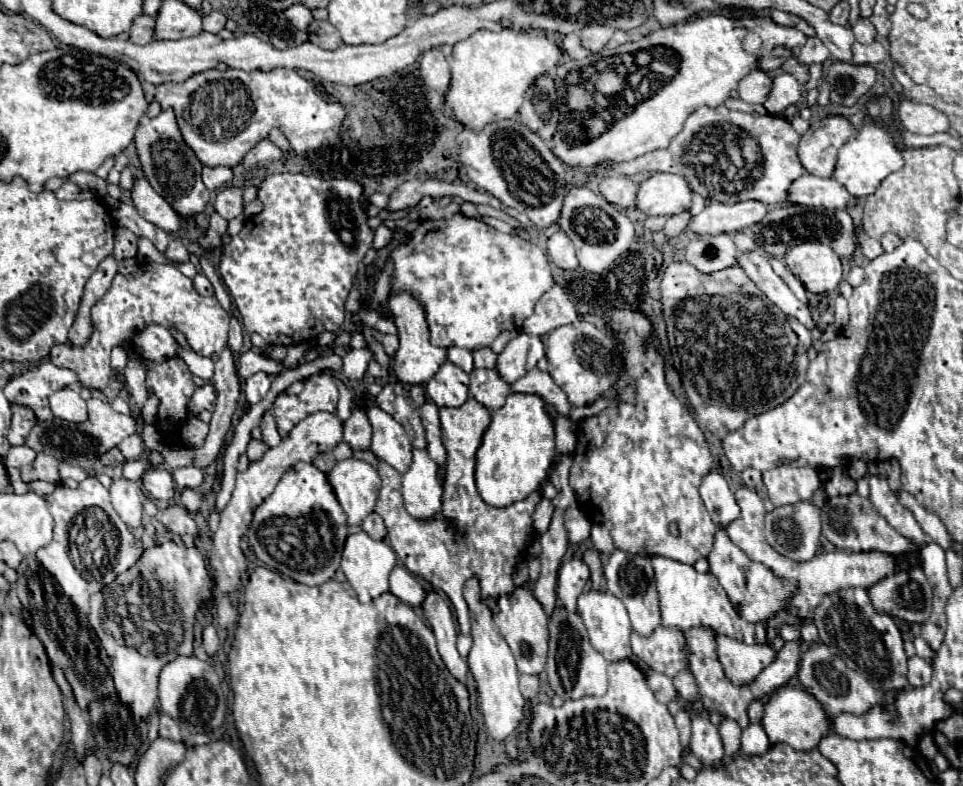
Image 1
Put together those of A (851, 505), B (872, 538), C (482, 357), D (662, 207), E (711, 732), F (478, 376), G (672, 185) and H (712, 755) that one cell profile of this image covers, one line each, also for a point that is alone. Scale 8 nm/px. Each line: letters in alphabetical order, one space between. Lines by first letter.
A B
C
D G
E H
F

